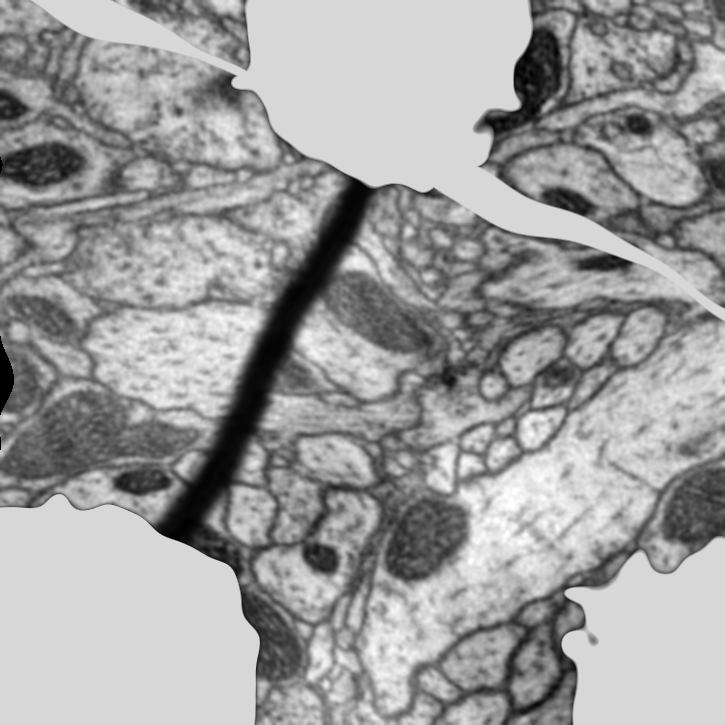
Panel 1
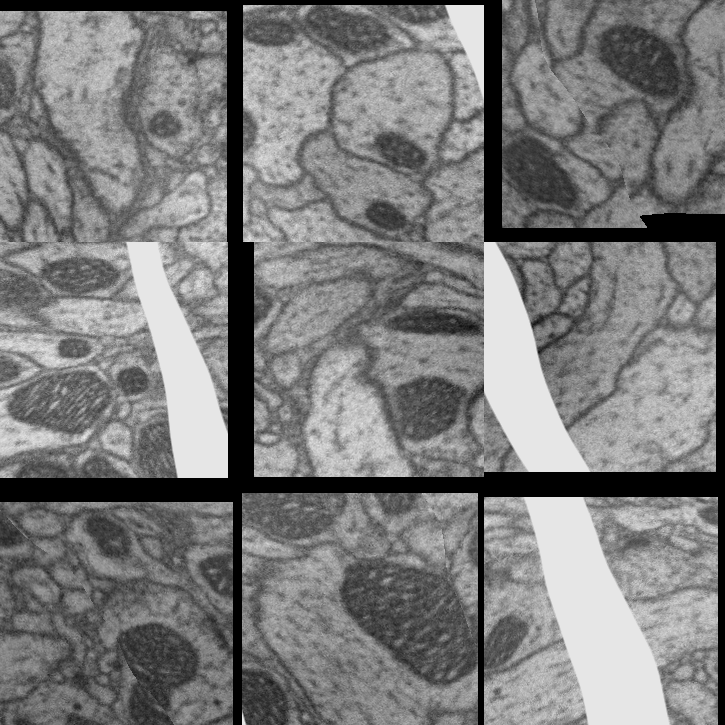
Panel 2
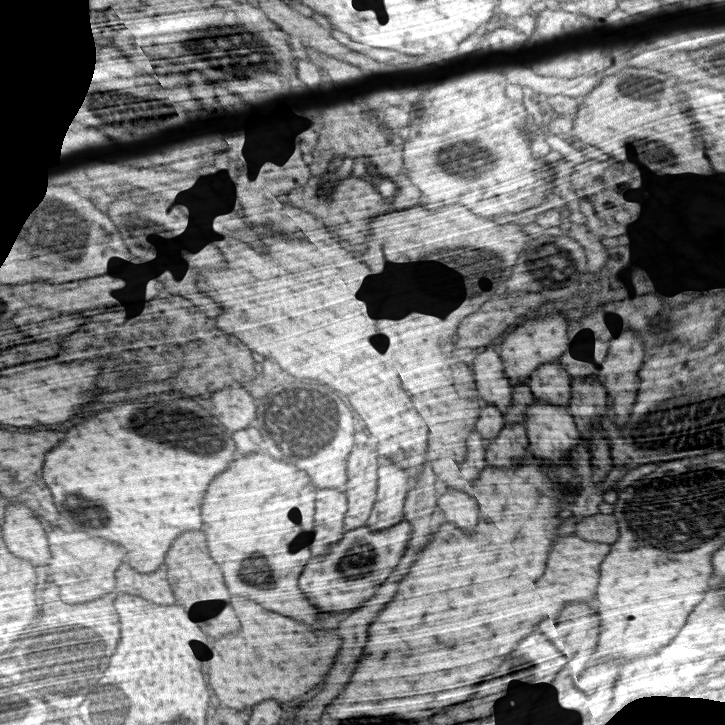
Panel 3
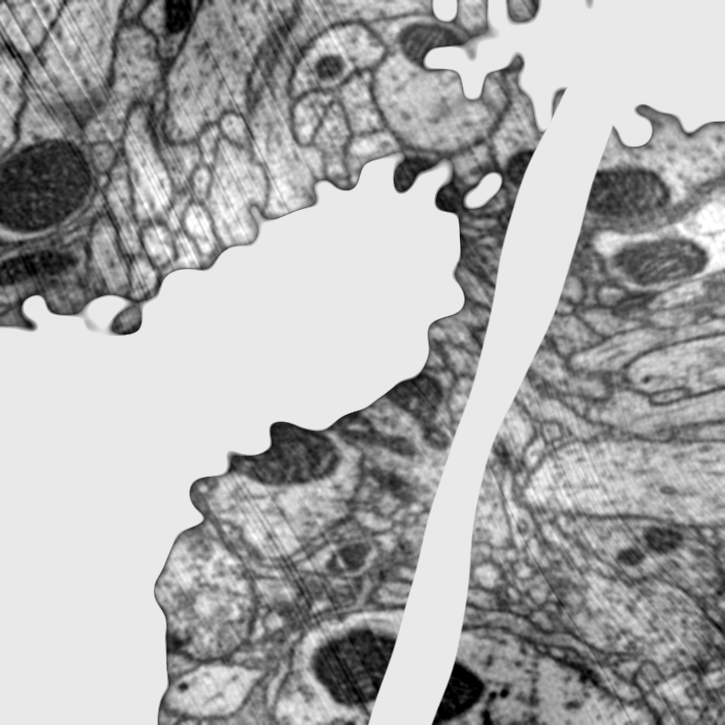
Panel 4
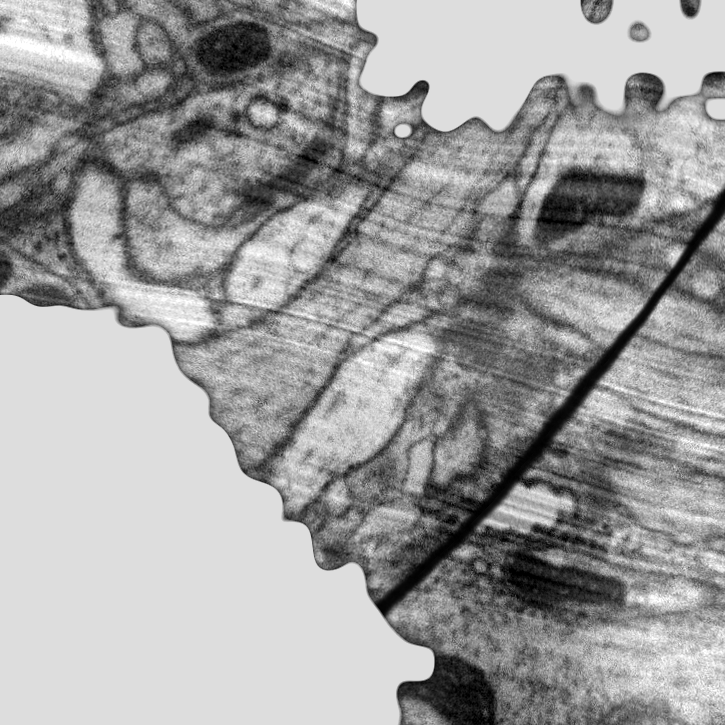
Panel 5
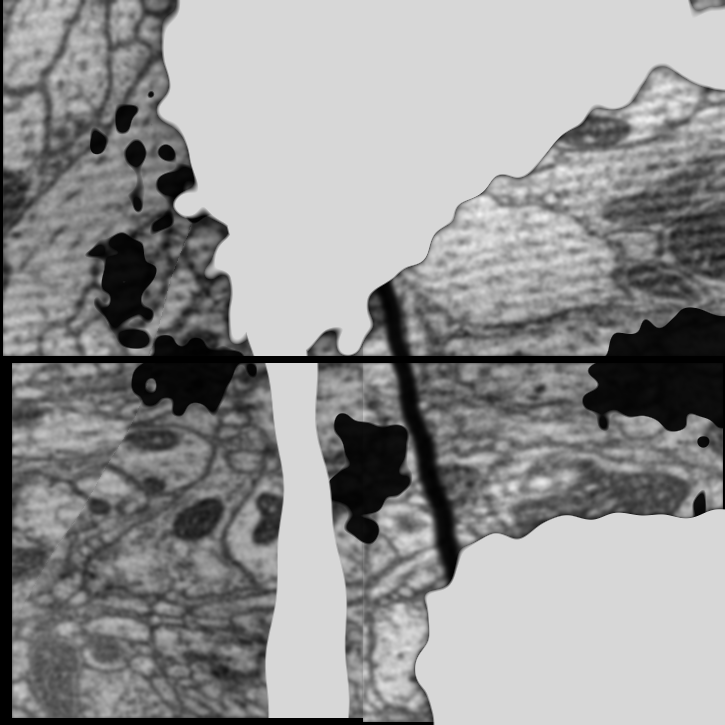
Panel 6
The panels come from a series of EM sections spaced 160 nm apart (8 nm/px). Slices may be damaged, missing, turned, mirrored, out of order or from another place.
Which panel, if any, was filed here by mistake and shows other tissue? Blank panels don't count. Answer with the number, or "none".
5

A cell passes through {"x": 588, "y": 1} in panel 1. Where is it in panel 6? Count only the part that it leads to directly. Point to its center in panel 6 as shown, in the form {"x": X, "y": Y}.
{"x": 125, "y": 626}

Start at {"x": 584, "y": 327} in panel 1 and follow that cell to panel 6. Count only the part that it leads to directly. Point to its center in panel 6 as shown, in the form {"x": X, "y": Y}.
{"x": 98, "y": 342}

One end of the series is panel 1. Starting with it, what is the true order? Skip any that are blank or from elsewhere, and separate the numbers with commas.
1, 6, 3, 4, 2

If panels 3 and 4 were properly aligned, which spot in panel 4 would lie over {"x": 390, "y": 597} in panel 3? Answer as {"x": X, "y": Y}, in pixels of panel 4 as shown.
{"x": 288, "y": 49}

